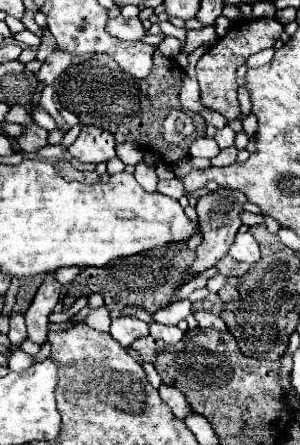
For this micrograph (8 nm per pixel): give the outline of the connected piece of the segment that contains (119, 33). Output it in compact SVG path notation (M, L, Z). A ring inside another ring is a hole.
M117 16L107 22L107 32L119 40L141 40L145 36L145 28L139 18L125 20L123 16Z

